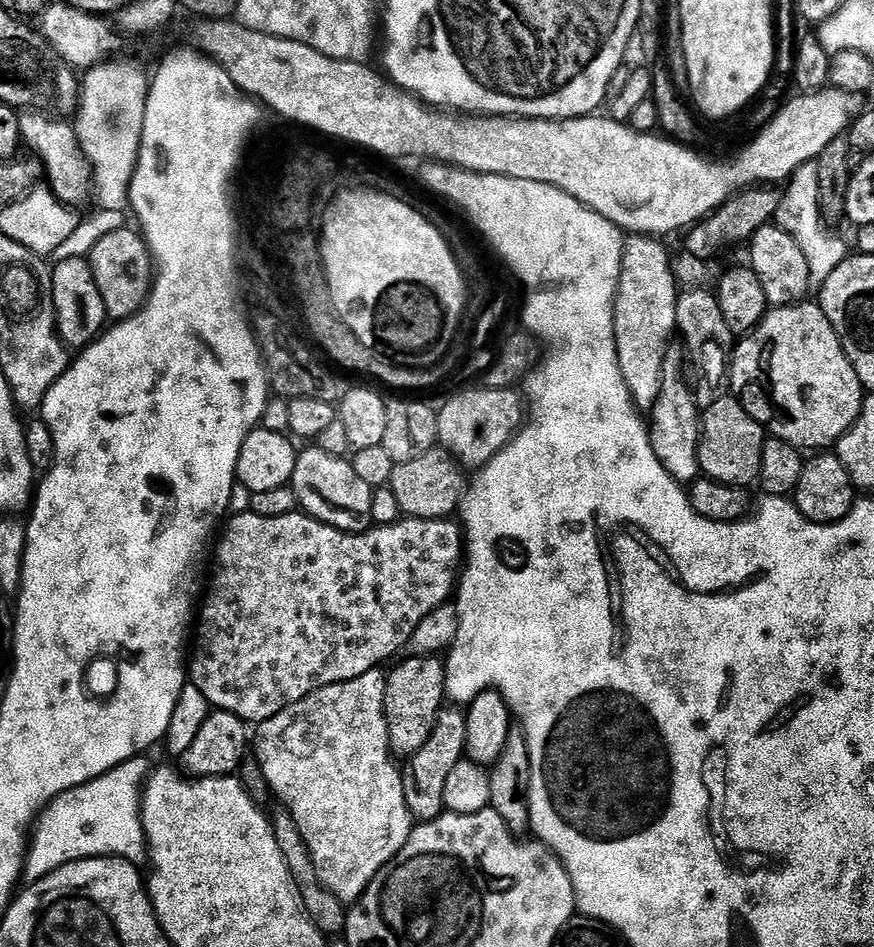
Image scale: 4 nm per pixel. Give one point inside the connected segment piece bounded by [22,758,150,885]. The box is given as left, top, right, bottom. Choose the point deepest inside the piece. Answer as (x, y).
(104, 817)

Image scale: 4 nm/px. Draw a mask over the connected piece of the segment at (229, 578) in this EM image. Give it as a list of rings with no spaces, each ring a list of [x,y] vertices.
[[[244,510],[241,516],[236,516],[224,528],[224,537],[220,540],[220,545],[216,548],[216,569],[212,572],[212,585],[207,585],[206,591],[202,596],[202,603],[198,608],[198,619],[194,624],[194,644],[196,640],[196,649],[191,649],[190,663],[187,665],[186,672],[190,677],[190,683],[198,690],[202,690],[202,694],[208,699],[209,705],[213,709],[229,712],[234,714],[239,720],[245,722],[259,722],[261,720],[269,720],[274,718],[274,714],[278,714],[282,710],[286,710],[290,706],[294,706],[294,702],[302,702],[302,698],[306,698],[310,694],[314,694],[314,690],[322,690],[326,686],[334,686],[338,682],[350,682],[350,678],[358,678],[362,674],[379,669],[380,663],[394,655],[400,647],[402,649],[409,643],[409,637],[413,633],[413,629],[418,627],[419,623],[428,615],[435,612],[445,602],[444,599],[451,597],[454,592],[454,579],[456,576],[456,558],[458,556],[458,546],[460,547],[460,532],[457,525],[451,519],[442,520],[414,520],[411,518],[400,518],[391,524],[381,524],[379,526],[369,527],[366,532],[339,532],[334,526],[323,524],[320,520],[315,520],[313,516],[307,515],[299,510],[290,514],[282,514],[281,516],[259,516],[250,510]]]

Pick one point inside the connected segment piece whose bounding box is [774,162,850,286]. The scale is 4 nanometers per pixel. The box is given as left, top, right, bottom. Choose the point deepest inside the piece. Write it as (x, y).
(798, 213)

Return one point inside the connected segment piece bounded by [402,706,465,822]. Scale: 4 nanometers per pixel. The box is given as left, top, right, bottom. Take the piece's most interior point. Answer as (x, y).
(424, 777)

